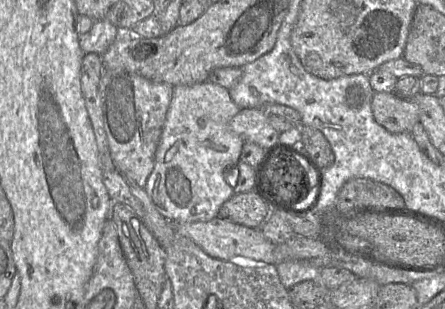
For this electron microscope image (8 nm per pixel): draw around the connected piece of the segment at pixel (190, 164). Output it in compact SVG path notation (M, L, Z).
M211 81L174 87L163 132L155 156L154 169L145 190L159 213L172 223L210 221L234 194L231 175L240 162L244 139L230 127L230 121L241 109L234 103L227 88Z

